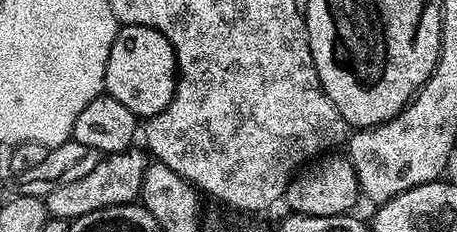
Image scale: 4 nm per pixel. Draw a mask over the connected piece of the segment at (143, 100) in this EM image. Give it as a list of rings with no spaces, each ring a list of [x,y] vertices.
[[[127,24],[117,29],[105,71],[105,92],[123,102],[139,118],[159,114],[173,100],[177,89],[177,59],[171,42],[159,30]]]

